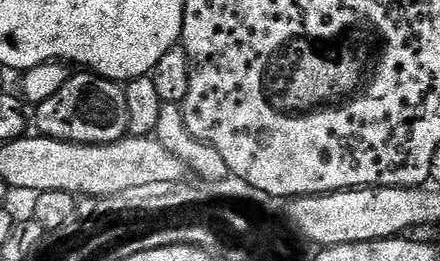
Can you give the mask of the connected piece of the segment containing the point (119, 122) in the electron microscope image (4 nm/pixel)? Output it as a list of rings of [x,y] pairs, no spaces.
[[[80,70],[69,75],[66,86],[54,94],[54,98],[46,98],[46,102],[35,105],[36,124],[39,135],[49,136],[52,140],[65,140],[67,144],[113,144],[128,136],[128,119],[126,118],[126,98],[123,87],[115,80],[107,80],[87,70]]]

